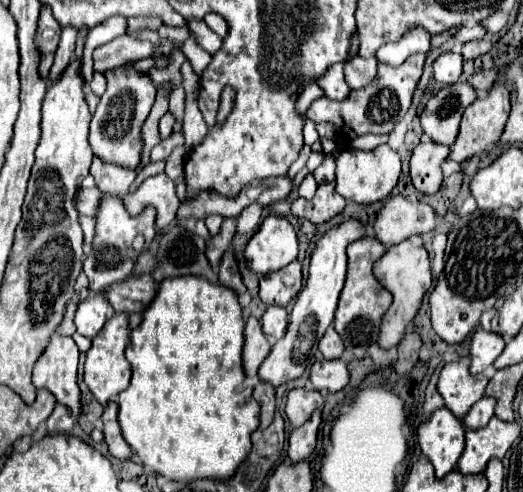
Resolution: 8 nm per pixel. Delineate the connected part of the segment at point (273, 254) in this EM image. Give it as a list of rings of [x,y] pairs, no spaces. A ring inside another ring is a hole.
[[[270,214],[246,246],[246,260],[256,276],[276,272],[298,256],[298,238],[292,224],[276,214]]]

